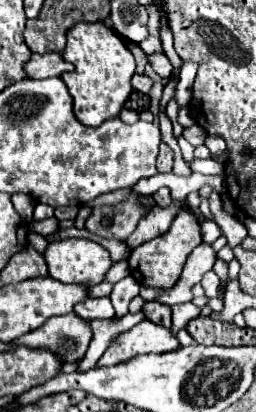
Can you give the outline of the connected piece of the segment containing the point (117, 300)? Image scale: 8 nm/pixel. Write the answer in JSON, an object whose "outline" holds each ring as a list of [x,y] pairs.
{"outline":[[[132,275],[124,277],[124,281],[118,281],[114,285],[114,289],[110,293],[110,299],[112,299],[112,305],[114,305],[118,317],[128,313],[128,305],[138,295],[138,291],[140,291],[140,285],[132,279]]]}

